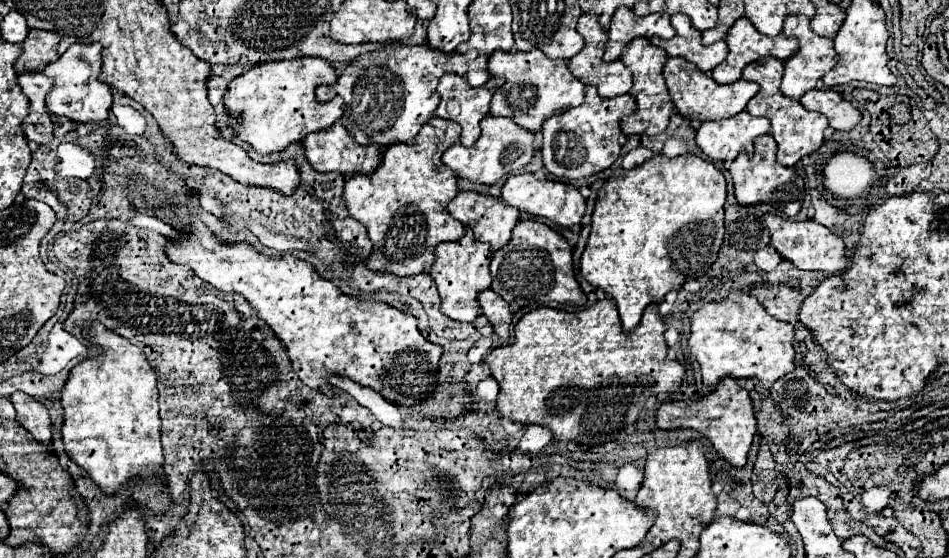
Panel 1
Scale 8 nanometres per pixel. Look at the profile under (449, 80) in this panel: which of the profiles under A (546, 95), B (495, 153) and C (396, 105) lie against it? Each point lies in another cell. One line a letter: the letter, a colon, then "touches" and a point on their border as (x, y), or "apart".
A: touches (495, 90)
B: touches (477, 138)
C: touches (439, 82)

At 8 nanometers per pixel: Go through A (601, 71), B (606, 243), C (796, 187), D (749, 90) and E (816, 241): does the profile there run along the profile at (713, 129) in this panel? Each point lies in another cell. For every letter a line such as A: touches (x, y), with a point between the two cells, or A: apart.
A: apart
B: touches (705, 157)
C: touches (753, 150)
D: touches (723, 118)
E: apart

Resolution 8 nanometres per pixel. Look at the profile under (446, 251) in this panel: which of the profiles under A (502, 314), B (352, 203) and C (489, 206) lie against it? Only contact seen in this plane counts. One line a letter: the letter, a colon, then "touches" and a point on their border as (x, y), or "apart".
A: touches (477, 299)
B: touches (439, 244)
C: touches (480, 240)

